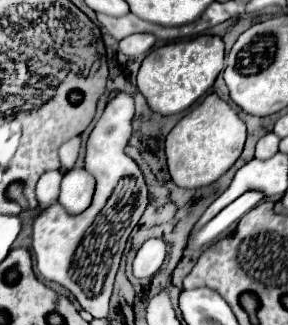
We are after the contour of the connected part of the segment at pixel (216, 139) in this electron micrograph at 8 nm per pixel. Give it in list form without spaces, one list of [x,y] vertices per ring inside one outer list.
[[[210,93],[198,107],[184,115],[166,137],[166,159],[172,181],[182,189],[198,189],[222,177],[240,157],[246,141],[246,125],[238,113]]]

